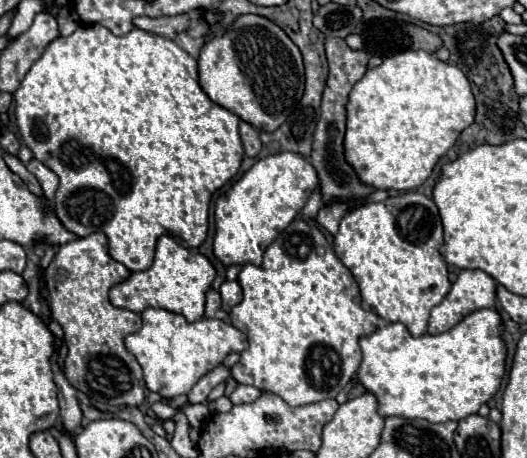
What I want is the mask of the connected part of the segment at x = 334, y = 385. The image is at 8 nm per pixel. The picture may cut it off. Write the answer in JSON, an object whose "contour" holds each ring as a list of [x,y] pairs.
{"contour":[[[296,217],[264,251],[262,265],[248,263],[242,267],[238,283],[244,299],[232,309],[230,323],[246,333],[248,349],[240,353],[240,361],[232,367],[232,377],[242,385],[276,393],[292,407],[334,399],[358,371],[362,361],[358,339],[378,329],[380,319],[376,313],[362,309],[358,283],[336,257],[326,235],[312,221]]]}

